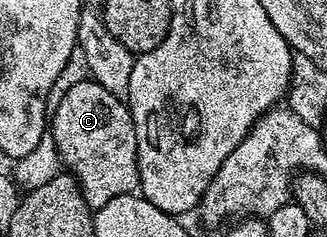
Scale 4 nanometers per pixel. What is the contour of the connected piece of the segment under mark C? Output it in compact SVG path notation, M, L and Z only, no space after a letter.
M91 78L59 93L58 99L60 101L57 104L55 101L50 112L50 144L60 156L61 165L80 183L80 193L89 208L97 210L106 206L106 202L112 198L135 193L140 186L138 142L127 103L121 97L110 94L106 86Z

